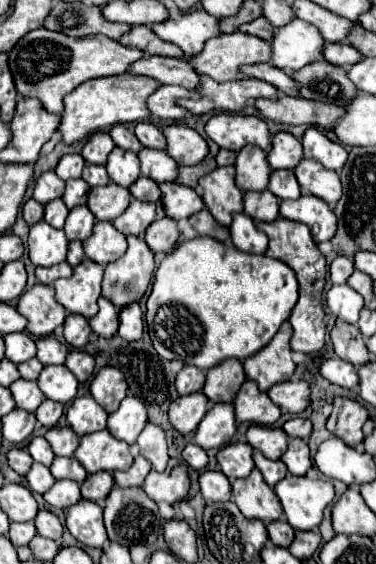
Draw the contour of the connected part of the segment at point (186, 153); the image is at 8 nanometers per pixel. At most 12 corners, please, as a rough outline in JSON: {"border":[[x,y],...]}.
{"border":[[186,124],[166,126],[166,152],[180,166],[200,164],[206,140]]}

